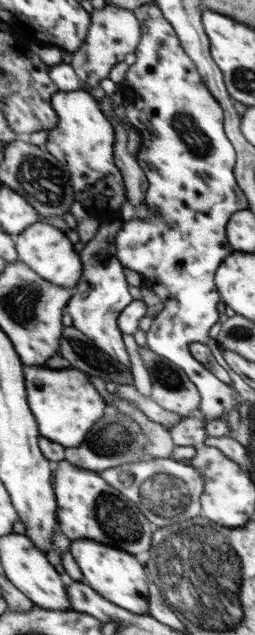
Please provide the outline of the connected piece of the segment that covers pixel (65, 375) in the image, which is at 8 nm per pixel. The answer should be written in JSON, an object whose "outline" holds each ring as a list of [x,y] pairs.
{"outline":[[[31,365],[25,367],[24,382],[27,387],[28,406],[31,408],[40,436],[64,448],[79,446],[87,430],[104,415],[103,400],[97,390],[87,382],[84,372],[75,368],[53,370],[55,366]]]}

